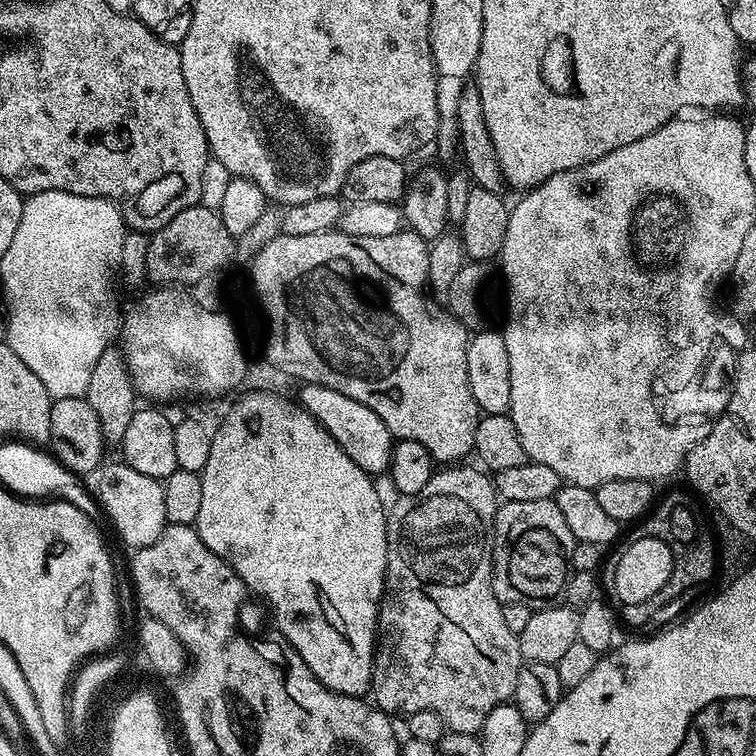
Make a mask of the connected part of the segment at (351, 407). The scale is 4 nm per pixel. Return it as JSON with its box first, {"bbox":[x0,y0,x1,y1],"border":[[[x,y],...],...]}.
{"bbox":[298,384,394,474],"border":[[[306,384],[299,390],[298,403],[327,430],[338,446],[342,446],[342,450],[346,450],[346,454],[350,454],[353,462],[358,462],[358,466],[362,466],[362,470],[369,474],[387,473],[388,464],[392,460],[394,438],[390,430],[386,430],[386,422],[382,422],[382,418],[378,418],[370,406],[354,402],[354,398],[346,398],[346,394],[330,390],[330,386]]]}

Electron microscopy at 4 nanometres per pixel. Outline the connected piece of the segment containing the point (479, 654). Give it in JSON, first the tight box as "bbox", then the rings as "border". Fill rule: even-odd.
{"bbox":[370,466,522,734],"border":[[[464,466],[433,471],[430,482],[418,494],[400,496],[397,504],[387,509],[388,570],[384,573],[384,595],[380,598],[370,696],[382,712],[411,714],[430,710],[441,716],[451,731],[476,734],[494,706],[512,700],[522,657],[520,638],[506,626],[502,619],[504,605],[492,589],[496,486],[487,471],[460,467]]]}

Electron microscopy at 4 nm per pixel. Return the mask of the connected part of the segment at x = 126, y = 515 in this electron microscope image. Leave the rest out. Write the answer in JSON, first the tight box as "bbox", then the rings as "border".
{"bbox":[98,463,168,549],"border":[[[105,463],[98,472],[98,503],[103,515],[112,519],[117,534],[129,544],[129,549],[144,548],[154,542],[158,534],[162,534],[164,525],[168,523],[164,485],[154,478],[146,478],[146,474],[138,474],[138,470],[134,470],[129,464],[107,464]]]}

